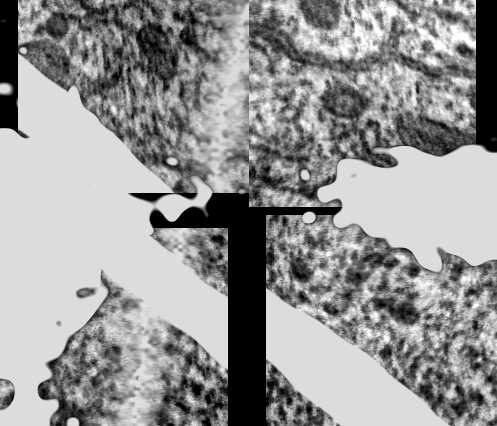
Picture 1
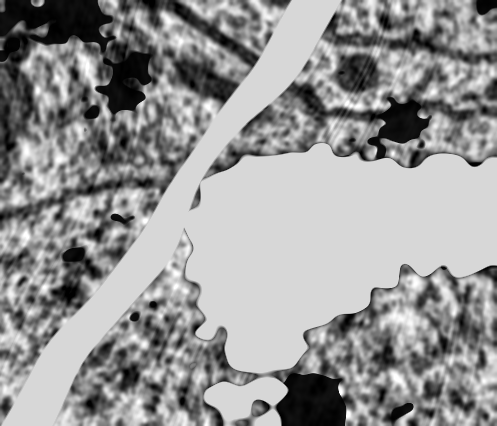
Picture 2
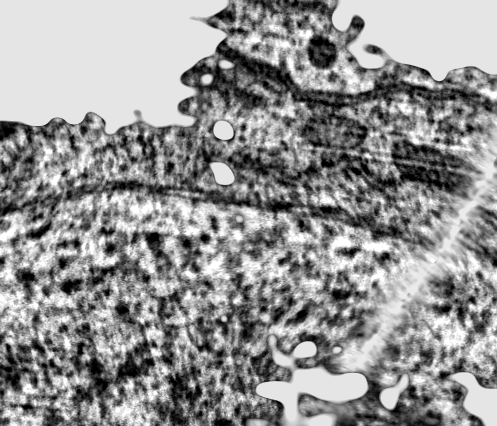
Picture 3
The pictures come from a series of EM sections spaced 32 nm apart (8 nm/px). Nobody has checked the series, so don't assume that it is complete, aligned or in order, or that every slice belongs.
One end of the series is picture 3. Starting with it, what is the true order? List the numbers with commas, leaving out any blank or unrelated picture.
3, 1, 2

